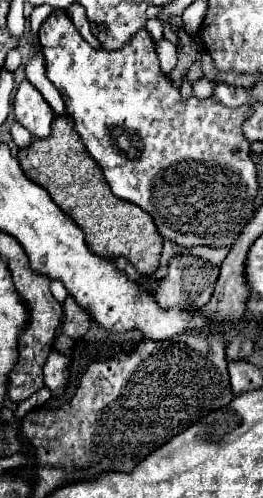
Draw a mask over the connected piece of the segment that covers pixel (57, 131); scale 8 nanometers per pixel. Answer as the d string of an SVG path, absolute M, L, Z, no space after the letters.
M55 116L51 134L43 140L33 140L17 156L25 176L43 186L53 202L83 230L89 250L101 258L127 258L139 274L151 276L159 268L163 236L157 232L153 218L137 204L129 204L113 196L103 170L89 156L83 146L73 120L69 116Z

